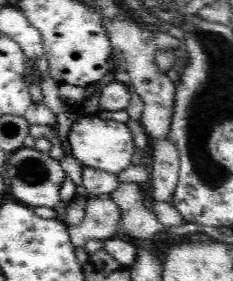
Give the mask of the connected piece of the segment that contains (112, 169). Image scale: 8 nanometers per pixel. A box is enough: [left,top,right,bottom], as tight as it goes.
[68,103,136,174]

